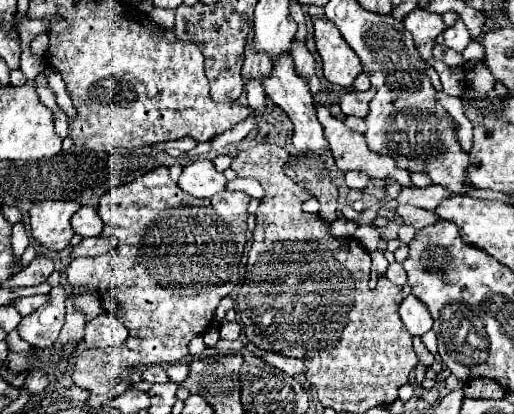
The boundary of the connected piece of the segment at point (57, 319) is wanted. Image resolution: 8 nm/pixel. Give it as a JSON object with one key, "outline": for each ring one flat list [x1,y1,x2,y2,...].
{"outline":[[54,287,48,305,42,305,34,313,22,317,22,321,18,323,18,333,30,347,44,349,52,347,58,341,66,313,64,301,66,301,66,291,62,287]]}

